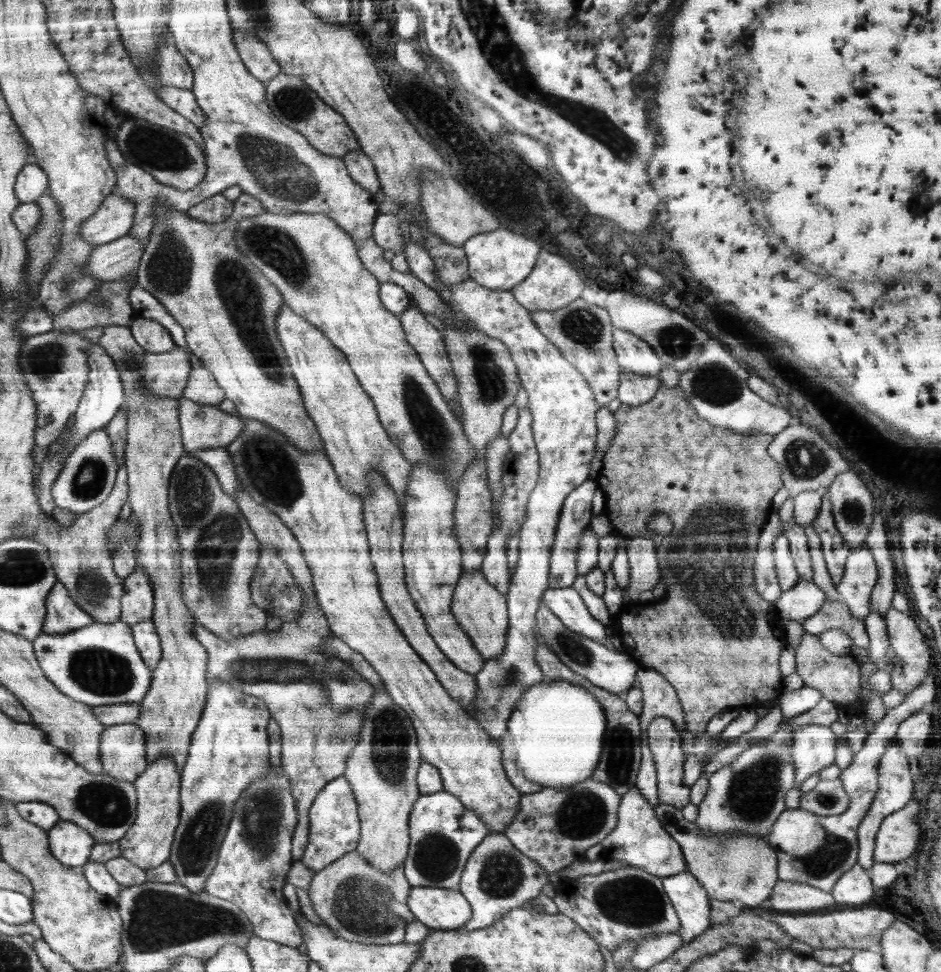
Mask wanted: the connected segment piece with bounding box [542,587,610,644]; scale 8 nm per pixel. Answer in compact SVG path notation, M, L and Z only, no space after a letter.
M548 588L544 591L542 602L568 630L598 643L608 643L606 638L610 634L609 629L590 614L586 603L574 588Z

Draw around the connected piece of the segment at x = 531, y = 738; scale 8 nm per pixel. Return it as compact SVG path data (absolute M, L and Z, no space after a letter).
M550 681L530 686L516 702L507 735L512 739L518 769L527 780L560 787L593 776L604 749L605 730L604 707L591 692L568 681Z

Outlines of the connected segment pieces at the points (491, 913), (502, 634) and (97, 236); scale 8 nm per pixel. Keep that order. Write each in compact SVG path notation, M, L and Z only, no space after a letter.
M503 832L489 833L468 857L460 883L456 887L470 903L472 916L466 924L455 929L455 932L464 934L493 925L510 910L522 907L526 901L538 896L544 886L556 886L561 879L569 881L582 876L613 872L620 868L627 868L627 865L602 857L593 862L574 861L558 873L547 874L536 861L516 849Z
M481 569L461 574L454 589L450 611L462 629L465 629L466 635L470 637L472 645L478 649L482 659L489 661L504 651L509 625L507 598L486 581Z
M113 192L90 220L82 225L81 236L94 246L116 241L133 228L136 210L134 201Z

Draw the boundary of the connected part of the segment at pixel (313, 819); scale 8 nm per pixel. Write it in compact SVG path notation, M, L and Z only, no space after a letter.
M344 776L334 778L318 792L309 811L309 842L302 853L306 869L318 873L341 856L356 850L360 838L361 822L357 814L358 802Z

